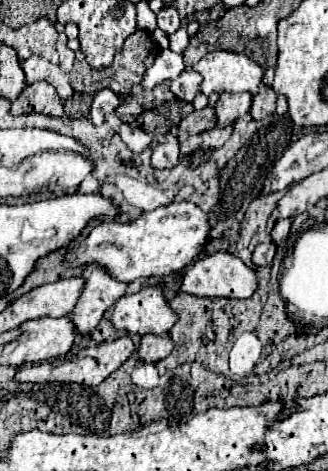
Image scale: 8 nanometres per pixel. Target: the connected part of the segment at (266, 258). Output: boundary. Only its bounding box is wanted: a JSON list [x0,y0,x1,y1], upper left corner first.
[252,243,276,265]

